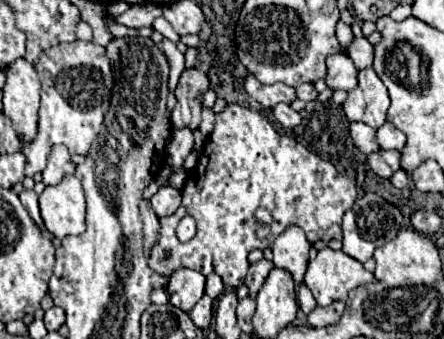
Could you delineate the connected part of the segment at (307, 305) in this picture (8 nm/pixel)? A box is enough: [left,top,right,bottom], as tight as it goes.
[298,282,316,314]

